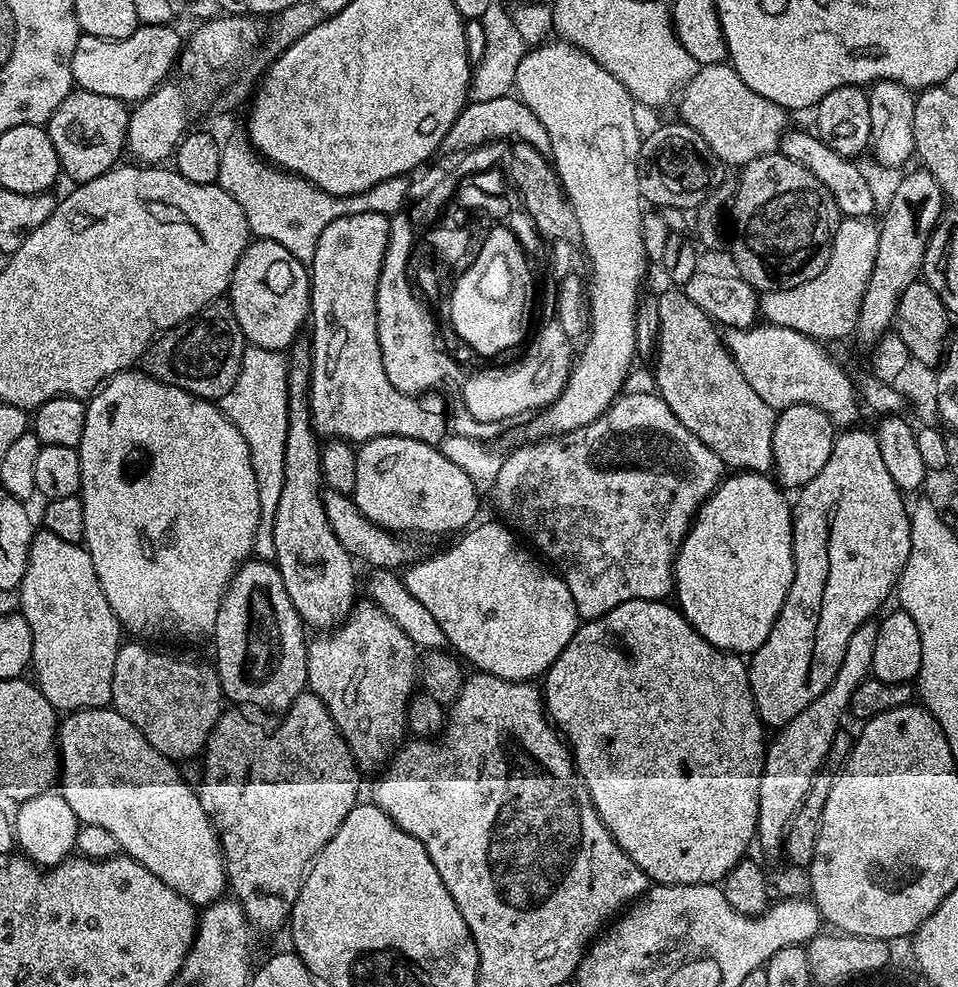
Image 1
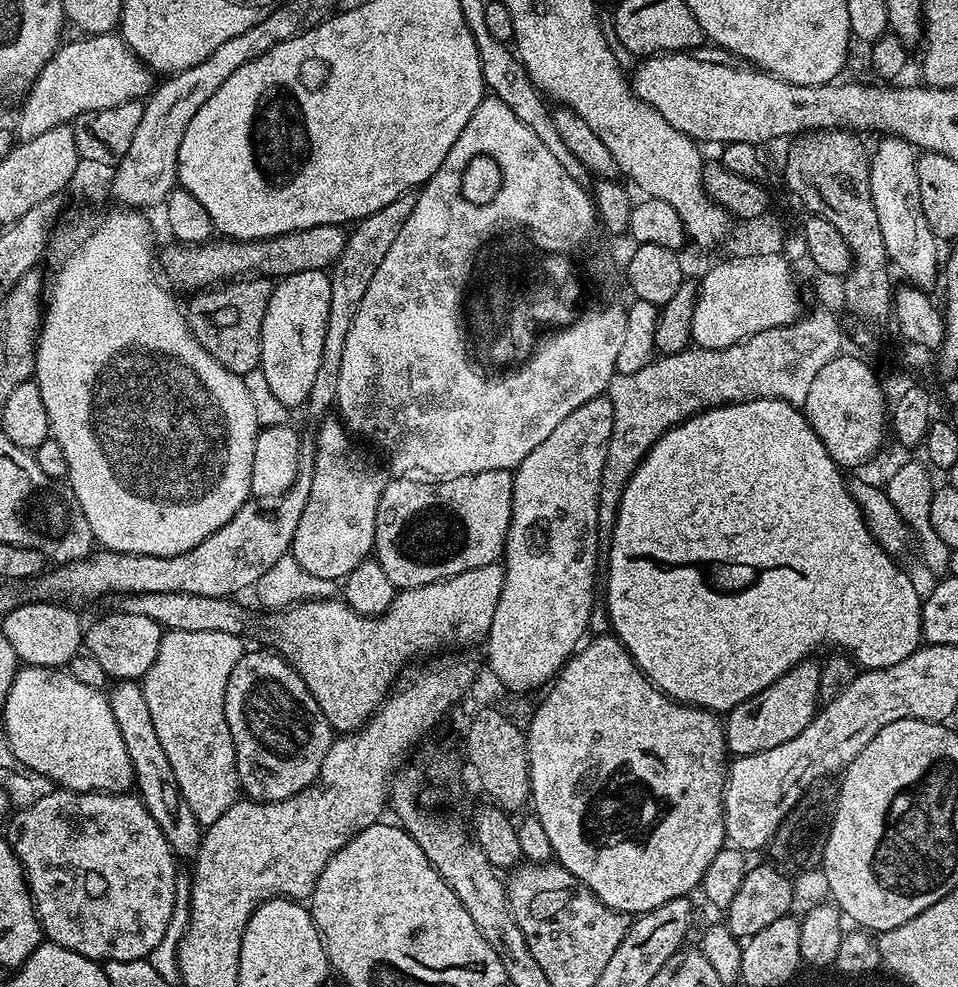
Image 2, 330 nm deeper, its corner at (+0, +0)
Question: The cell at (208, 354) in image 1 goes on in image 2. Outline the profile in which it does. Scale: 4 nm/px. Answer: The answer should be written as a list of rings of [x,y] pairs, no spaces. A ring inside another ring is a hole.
[[[252,274],[247,278],[237,278],[223,286],[213,286],[207,290],[200,290],[189,304],[186,304],[188,328],[194,334],[194,338],[217,362],[222,362],[226,370],[244,377],[248,372],[260,366],[262,354],[262,318],[266,318],[266,306],[270,306],[273,281],[264,274]]]

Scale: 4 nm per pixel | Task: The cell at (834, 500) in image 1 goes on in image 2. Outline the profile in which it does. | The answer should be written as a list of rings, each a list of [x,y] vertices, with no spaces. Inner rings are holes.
[[[809,658],[790,669],[782,678],[778,678],[766,690],[746,698],[732,711],[727,713],[723,721],[724,741],[728,743],[728,751],[733,757],[762,754],[762,750],[774,750],[774,746],[782,746],[782,742],[790,742],[806,730],[818,711],[820,699],[820,664]]]

